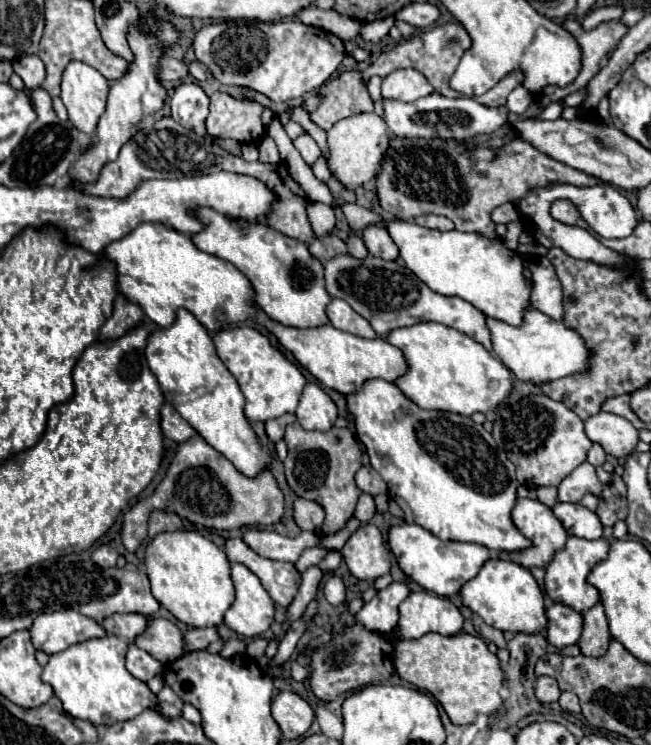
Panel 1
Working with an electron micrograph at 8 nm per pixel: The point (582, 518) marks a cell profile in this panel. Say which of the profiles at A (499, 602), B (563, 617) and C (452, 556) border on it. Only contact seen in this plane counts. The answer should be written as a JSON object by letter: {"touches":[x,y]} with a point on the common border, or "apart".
{"A":"apart","B":"apart","C":"apart"}

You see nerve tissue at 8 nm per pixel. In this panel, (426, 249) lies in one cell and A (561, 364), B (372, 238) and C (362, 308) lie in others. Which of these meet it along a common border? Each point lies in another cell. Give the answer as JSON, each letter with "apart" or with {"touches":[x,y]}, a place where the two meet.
{"A":{"touches":[506,322]},"B":{"touches":[394,242]},"C":{"touches":[441,293]}}

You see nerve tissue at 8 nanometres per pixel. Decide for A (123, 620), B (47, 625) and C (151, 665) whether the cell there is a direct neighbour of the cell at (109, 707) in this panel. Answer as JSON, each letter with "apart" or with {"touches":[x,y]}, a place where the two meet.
{"A":{"touches":[118,636]},"B":{"touches":[76,643]},"C":{"touches":[128,670]}}

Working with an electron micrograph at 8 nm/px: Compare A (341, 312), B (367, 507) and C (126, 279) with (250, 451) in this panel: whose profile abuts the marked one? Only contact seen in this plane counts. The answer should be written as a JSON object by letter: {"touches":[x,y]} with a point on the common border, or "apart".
{"A":"apart","B":"apart","C":{"touches":[192,315]}}

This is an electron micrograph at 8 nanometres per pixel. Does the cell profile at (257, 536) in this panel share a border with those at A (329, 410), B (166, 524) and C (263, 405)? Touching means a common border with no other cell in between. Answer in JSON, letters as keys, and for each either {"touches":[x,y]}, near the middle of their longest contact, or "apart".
{"A":"apart","B":"apart","C":"apart"}

